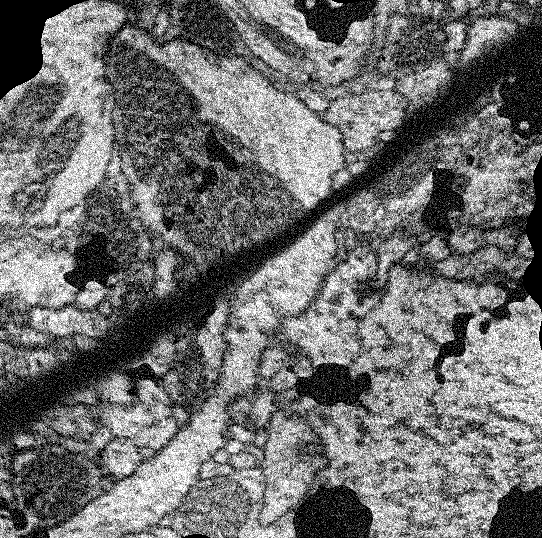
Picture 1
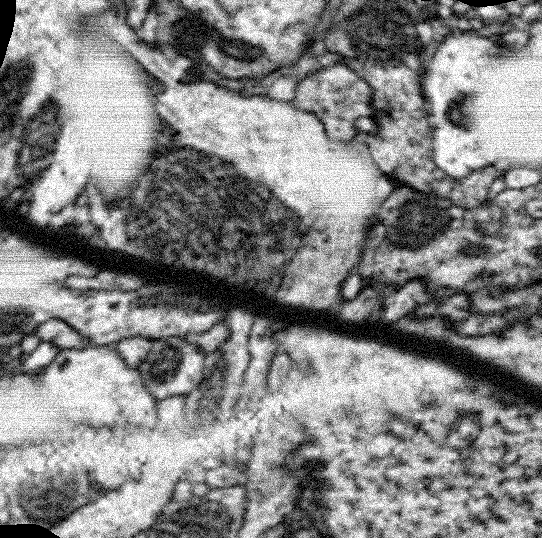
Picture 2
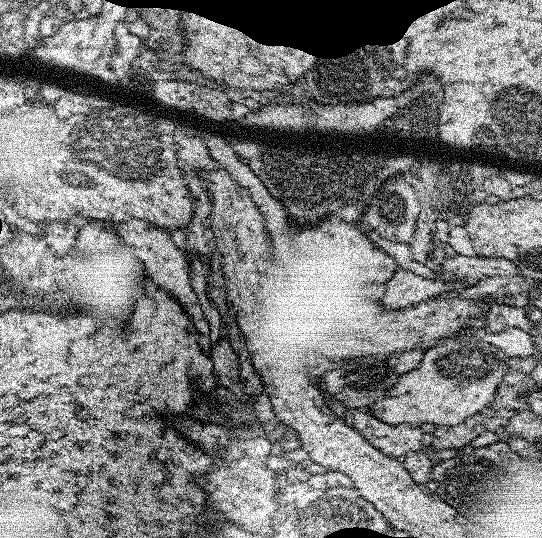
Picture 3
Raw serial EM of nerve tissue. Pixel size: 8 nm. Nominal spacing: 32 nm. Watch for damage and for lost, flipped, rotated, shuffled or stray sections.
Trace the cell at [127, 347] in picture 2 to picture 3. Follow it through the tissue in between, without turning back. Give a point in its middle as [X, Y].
[406, 362]

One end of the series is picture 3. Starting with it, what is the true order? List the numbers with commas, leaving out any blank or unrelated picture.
3, 1, 2

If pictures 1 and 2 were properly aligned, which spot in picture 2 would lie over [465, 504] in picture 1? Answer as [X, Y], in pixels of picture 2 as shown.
[447, 502]

